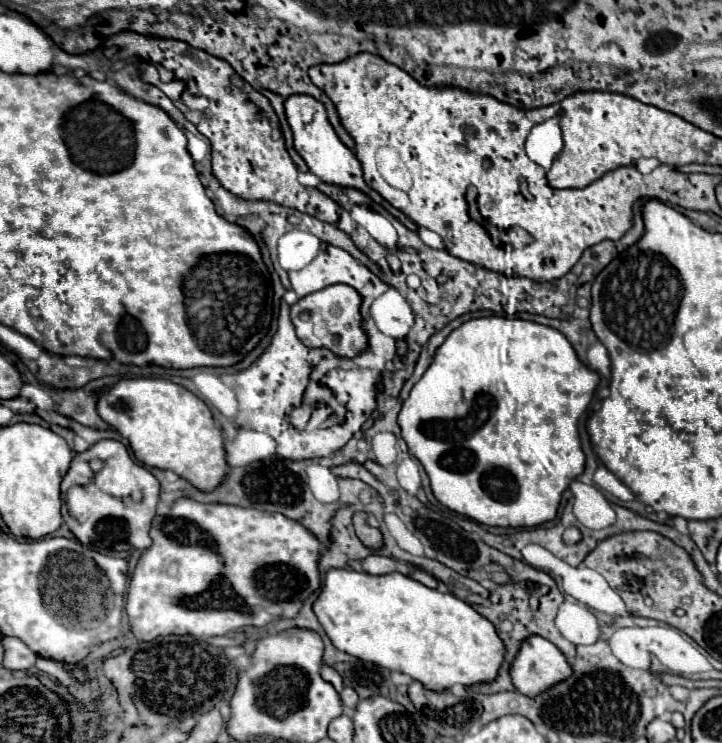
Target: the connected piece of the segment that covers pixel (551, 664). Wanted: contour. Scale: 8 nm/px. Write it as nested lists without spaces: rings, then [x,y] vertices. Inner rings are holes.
[[[541,636],[523,642],[513,666],[511,678],[515,688],[525,696],[537,696],[573,674],[563,652]]]

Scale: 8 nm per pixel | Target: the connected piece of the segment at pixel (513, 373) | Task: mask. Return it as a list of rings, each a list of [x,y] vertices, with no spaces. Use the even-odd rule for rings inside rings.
[[[503,316],[473,318],[465,324],[461,324],[459,328],[455,328],[447,336],[443,346],[437,348],[433,364],[427,368],[423,378],[413,386],[409,398],[403,402],[403,408],[399,412],[401,438],[407,442],[409,452],[423,464],[423,468],[431,480],[431,490],[443,506],[479,522],[479,524],[485,524],[485,526],[535,528],[535,526],[555,520],[563,492],[585,470],[585,454],[583,454],[581,442],[579,442],[577,420],[589,406],[597,384],[599,384],[599,374],[579,362],[573,346],[559,330],[521,318],[503,318]]]

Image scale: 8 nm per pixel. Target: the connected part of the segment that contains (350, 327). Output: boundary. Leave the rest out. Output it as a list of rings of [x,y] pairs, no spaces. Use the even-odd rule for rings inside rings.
[[[333,284],[307,294],[291,306],[291,320],[295,324],[297,338],[309,348],[327,348],[339,358],[349,358],[357,356],[357,352],[365,352],[365,348],[369,348],[369,338],[363,330],[361,304],[363,296],[347,284]]]

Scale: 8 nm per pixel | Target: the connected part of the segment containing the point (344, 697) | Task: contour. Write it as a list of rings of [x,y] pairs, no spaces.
[[[343,688],[343,692],[341,692],[341,702],[343,702],[343,706],[345,706],[347,710],[353,710],[353,708],[357,706],[357,702],[359,702],[359,696],[357,696],[357,692],[355,692],[353,688]]]

